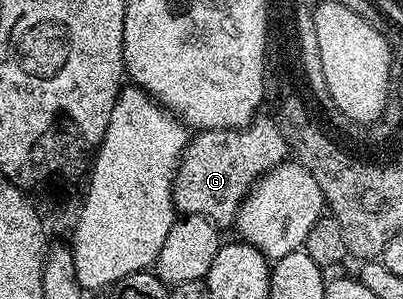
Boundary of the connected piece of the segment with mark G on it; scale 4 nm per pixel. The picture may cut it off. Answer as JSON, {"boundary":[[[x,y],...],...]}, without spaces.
{"boundary":[[[257,116],[246,126],[238,130],[202,130],[189,141],[188,147],[180,158],[180,165],[176,167],[176,177],[172,179],[172,202],[181,215],[197,214],[215,222],[217,227],[231,227],[236,220],[236,213],[248,191],[252,189],[264,174],[279,166],[289,157],[286,143],[282,140],[280,125],[275,117],[263,118]]]}

